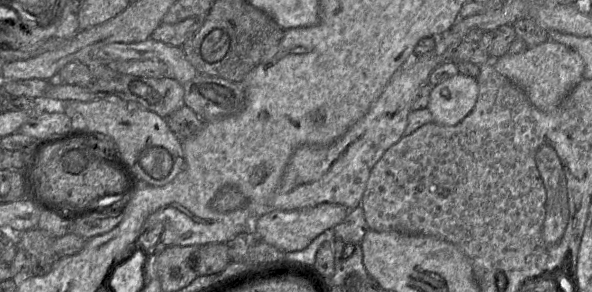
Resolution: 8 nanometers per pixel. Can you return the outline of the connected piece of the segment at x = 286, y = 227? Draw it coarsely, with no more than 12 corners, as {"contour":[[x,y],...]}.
{"contour":[[322,203],[274,210],[252,230],[284,252],[307,248],[349,210]]}

